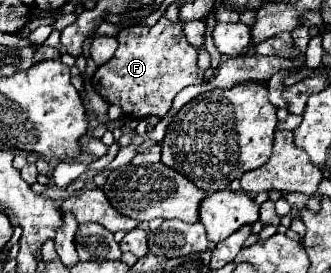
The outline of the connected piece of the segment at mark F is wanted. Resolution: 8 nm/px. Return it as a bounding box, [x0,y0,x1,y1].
[92,17,204,119]

